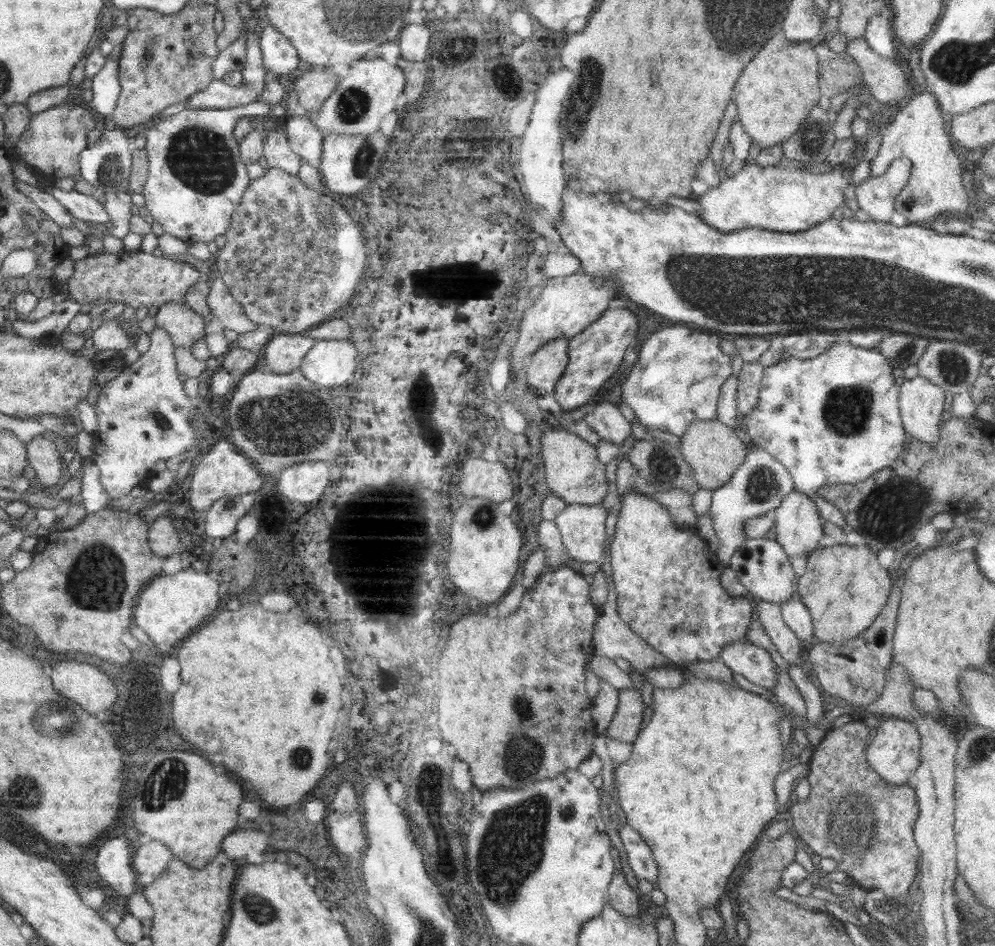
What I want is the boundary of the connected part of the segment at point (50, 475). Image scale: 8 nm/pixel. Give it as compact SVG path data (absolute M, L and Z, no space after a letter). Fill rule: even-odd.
M40 435L29 440L26 448L27 461L36 473L35 486L48 489L60 483L63 451L58 443Z

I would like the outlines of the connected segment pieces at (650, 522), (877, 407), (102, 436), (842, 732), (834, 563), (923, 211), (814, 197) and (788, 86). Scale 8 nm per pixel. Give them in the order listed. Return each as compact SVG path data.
M636 492L623 494L618 511L610 555L620 618L674 668L684 663L715 661L725 644L744 640L748 625L755 618L754 604L751 599L734 597L722 588L722 572L710 562L715 552L708 550L708 544L696 529L677 527L665 506Z
M843 334L839 337L831 350L822 355L801 361L796 357L786 357L782 355L774 366L764 367L758 402L752 408L749 415L742 417L742 426L746 433L750 435L754 445L763 448L769 455L772 455L780 464L783 464L791 474L794 482L795 491L804 493L814 504L816 504L819 515L823 521L829 520L843 528L847 522L843 512L834 506L829 500L826 500L821 494L820 489L827 485L854 485L866 480L871 474L890 466L904 449L904 440L906 440L906 430L903 427L899 413L899 386L892 376L891 364L888 364L887 357L874 349L860 348L849 345Z
M156 325L149 337L148 351L140 355L137 363L128 365L115 379L107 382L107 385L100 389L93 406L98 431L94 434L94 454L91 459L98 466L100 482L111 499L132 494L134 487L143 485L155 475L154 467L158 460L167 461L172 456L184 454L196 444L196 433L192 426L192 418L197 412L196 403L186 395L183 382L178 379L175 346L171 336L161 326Z
M862 720L848 722L842 728L830 728L822 736L820 745L814 748L809 761L807 778L810 795L806 801L797 801L791 806L795 836L816 859L833 858L836 870L846 872L855 884L867 890L881 890L886 896L886 904L894 904L897 897L903 897L912 886L921 852L915 841L914 826L918 820L917 796L912 785L895 785L880 778L869 765L864 750L870 740L870 728Z
M839 544L818 548L810 552L804 575L798 578L797 593L810 611L813 634L817 641L836 646L864 632L887 603L893 574L880 584L876 576L866 574L862 568L882 568L875 550L866 545Z
M916 88L910 95L910 100L906 106L895 112L892 120L883 125L882 142L878 154L871 160L871 176L879 177L888 170L891 162L896 158L909 158L912 163L911 175L906 186L896 197L894 204L895 210L908 219L910 224L921 224L924 221L930 221L938 218L941 214L950 214L951 218L968 219L968 206L970 205L970 196L966 187L962 185L962 167L963 158L956 155L950 143L950 135L944 131L944 120L942 119L941 109L937 98L925 88L923 91Z
M747 161L746 164L735 170L730 176L724 176L718 186L710 187L704 194L695 197L700 205L699 218L722 233L730 233L746 228L760 228L775 232L806 231L823 221L833 218L836 208L844 207L844 190L853 184L853 167L834 166L829 173L814 174L805 168L797 169L784 164L774 166L758 166Z
M781 30L764 44L764 48L754 56L750 66L744 68L744 74L738 78L738 84L734 86L738 120L752 142L758 143L762 148L768 148L775 144L780 145L800 128L800 123L814 106L818 105L821 96L819 68L820 63L816 51L809 41L790 42L784 38L784 33Z

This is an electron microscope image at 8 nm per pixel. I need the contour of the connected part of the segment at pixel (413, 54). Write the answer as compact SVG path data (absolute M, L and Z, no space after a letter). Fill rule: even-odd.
M409 24L402 28L398 36L401 56L410 62L422 62L430 48L430 30L420 24Z

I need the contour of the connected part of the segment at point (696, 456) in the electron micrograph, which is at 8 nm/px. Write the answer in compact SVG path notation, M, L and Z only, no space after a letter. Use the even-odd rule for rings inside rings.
M717 418L714 420L693 420L679 437L679 449L684 460L692 467L693 477L700 489L717 490L728 483L734 471L746 458L745 445L734 433L732 428L722 424Z

